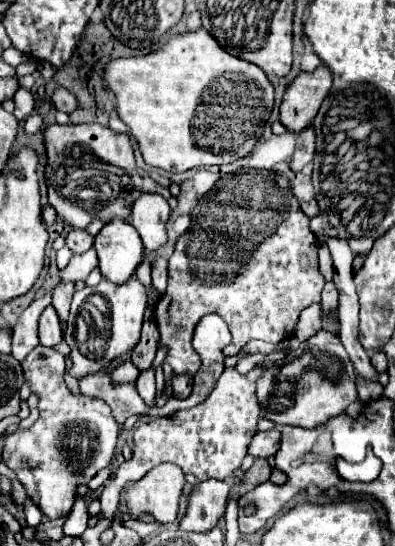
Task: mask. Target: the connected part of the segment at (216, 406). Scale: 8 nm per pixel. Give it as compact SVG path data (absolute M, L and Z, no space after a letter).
M226 368L214 390L198 406L178 410L172 416L140 422L134 430L132 458L118 468L114 480L108 482L100 494L100 520L112 522L118 510L120 492L162 462L180 466L186 482L190 484L200 484L210 478L228 480L240 468L244 456L248 454L248 444L256 434L256 424L260 418L260 408L256 408L256 380L260 378L260 372L264 370L252 368L246 376L242 376L234 368Z

